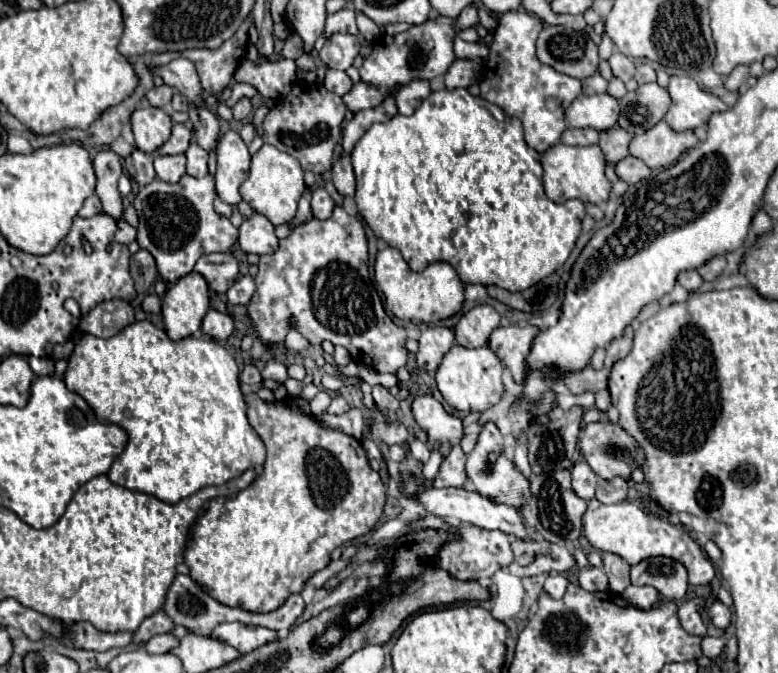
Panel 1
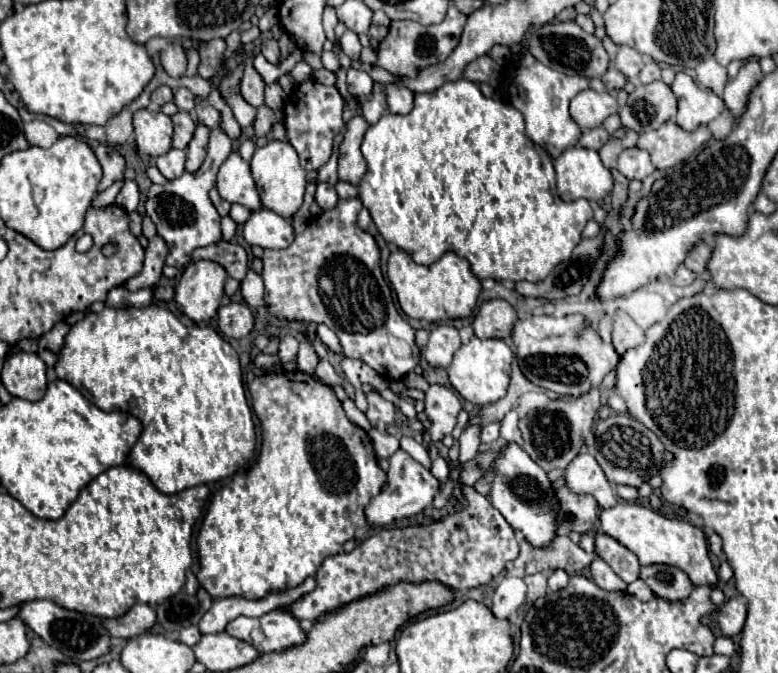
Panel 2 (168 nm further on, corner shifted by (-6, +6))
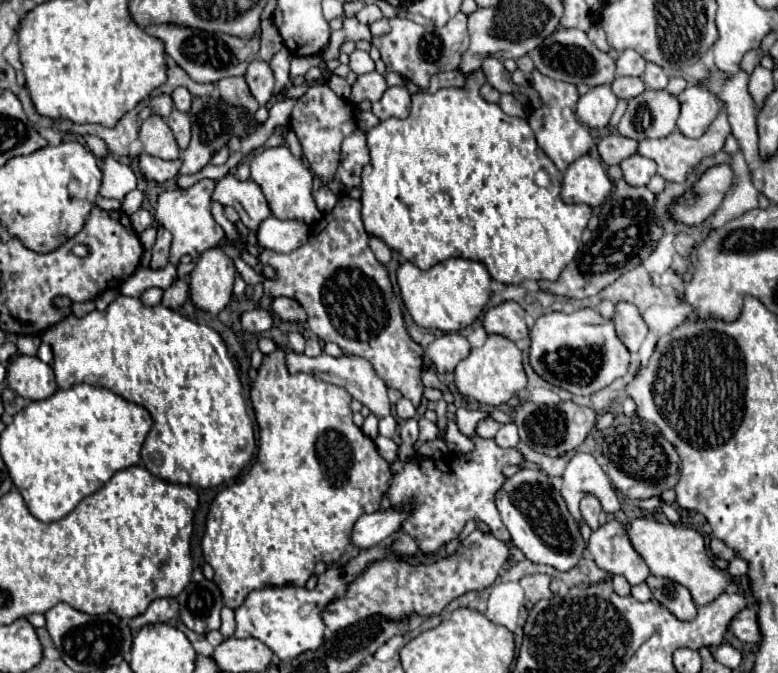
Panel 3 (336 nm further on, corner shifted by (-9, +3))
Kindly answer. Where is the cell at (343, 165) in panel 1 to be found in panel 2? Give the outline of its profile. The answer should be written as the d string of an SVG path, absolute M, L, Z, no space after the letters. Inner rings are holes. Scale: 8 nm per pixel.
M355 114L347 122L347 130L345 130L343 142L339 144L339 180L351 182L353 186L359 184L361 176L367 170L365 160L363 160L361 150L359 150L367 128L369 128L369 124L363 120L363 116Z

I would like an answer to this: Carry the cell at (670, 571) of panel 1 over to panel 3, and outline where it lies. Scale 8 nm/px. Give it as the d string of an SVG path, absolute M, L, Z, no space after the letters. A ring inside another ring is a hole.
M650 575L646 579L648 587L652 589L652 595L656 601L660 601L672 615L676 615L682 621L690 621L696 617L696 603L688 591L688 587L666 579L666 577L656 577Z

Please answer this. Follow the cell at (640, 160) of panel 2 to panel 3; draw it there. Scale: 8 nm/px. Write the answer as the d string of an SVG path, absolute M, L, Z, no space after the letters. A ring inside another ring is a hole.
M632 155L620 163L624 181L632 185L646 185L656 175L656 163L652 159L646 159L642 155Z

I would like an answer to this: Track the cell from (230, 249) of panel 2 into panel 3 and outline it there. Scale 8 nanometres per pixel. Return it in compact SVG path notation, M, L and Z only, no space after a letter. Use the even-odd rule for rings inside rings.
M236 257L234 259L234 267L236 267L236 271L238 271L238 275L246 281L246 283L252 283L252 285L256 285L258 281L262 281L262 275L258 275L248 263L244 263L240 257Z

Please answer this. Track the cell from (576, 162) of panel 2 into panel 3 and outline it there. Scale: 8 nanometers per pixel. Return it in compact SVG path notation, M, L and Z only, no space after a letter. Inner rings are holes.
M582 155L564 171L560 193L564 203L586 203L596 207L606 201L610 191L612 181L608 179L608 173L592 155Z

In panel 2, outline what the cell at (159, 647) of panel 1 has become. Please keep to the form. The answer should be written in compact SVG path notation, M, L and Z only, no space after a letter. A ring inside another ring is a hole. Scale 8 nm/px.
M189 626L189 628L179 630L179 642L187 644L187 646L197 644L197 640L199 640L199 638L201 638L201 632L199 632L199 628L197 628L197 626Z

